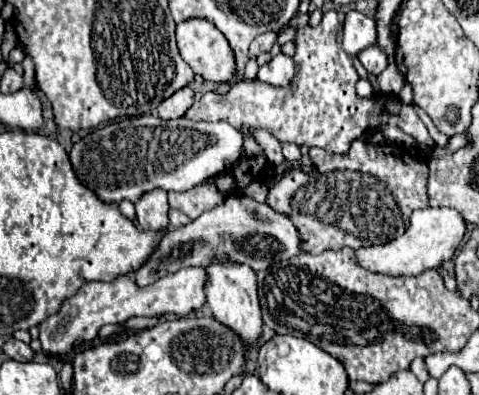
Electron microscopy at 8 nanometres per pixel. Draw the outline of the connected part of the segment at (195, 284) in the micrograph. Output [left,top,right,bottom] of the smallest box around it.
[41,267,207,355]

